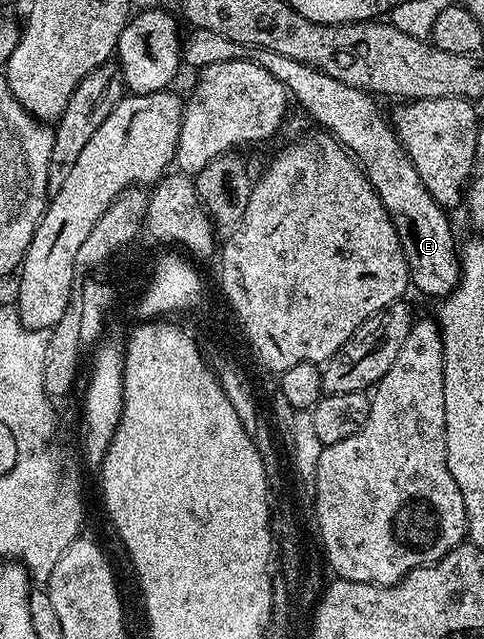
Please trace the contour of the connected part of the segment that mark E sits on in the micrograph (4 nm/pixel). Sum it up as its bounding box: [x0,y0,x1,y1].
[182,28,460,296]

